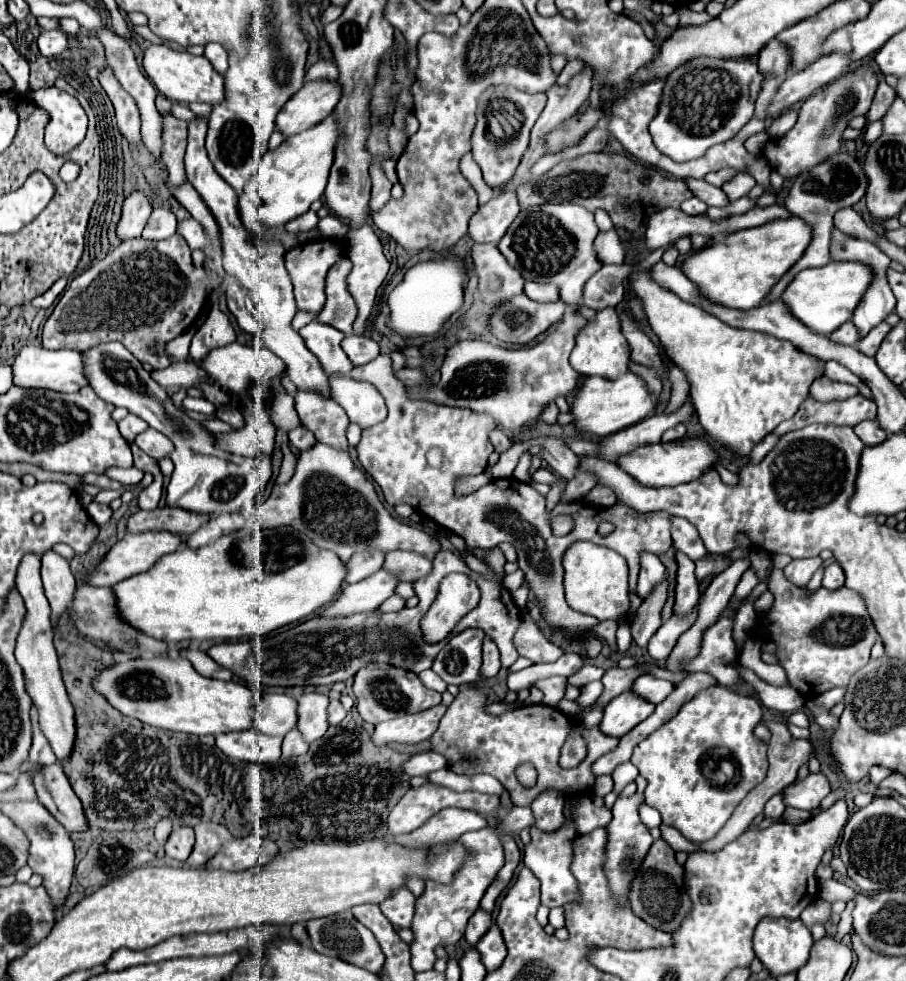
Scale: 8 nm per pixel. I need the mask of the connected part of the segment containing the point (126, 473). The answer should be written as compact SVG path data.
M109 467L109 469L105 471L105 475L111 477L111 479L121 481L123 485L137 485L137 483L143 479L143 471L139 471L139 469L135 469L135 467L131 467L131 469Z

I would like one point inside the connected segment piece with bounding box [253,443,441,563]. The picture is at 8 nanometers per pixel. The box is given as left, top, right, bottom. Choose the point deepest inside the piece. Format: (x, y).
(330, 500)

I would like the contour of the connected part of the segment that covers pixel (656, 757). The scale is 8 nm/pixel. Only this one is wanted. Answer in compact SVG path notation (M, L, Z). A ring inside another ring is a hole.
M725 687L699 691L667 725L633 749L631 763L647 779L645 803L655 807L663 823L675 827L691 843L713 839L743 797L767 775L767 745L753 733L761 719L763 709L755 697L743 697ZM729 763L737 765L739 781L731 781L721 771Z

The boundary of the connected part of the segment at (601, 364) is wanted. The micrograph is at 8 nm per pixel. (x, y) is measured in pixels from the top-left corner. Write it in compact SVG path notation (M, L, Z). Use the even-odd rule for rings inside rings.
M615 309L599 311L595 321L589 321L585 325L585 329L579 331L575 349L569 357L569 363L579 375L585 375L585 377L587 375L597 375L597 377L605 377L605 379L617 379L619 375L629 371L631 357L629 357L629 349L627 349L623 333L621 333L619 317L617 317Z

